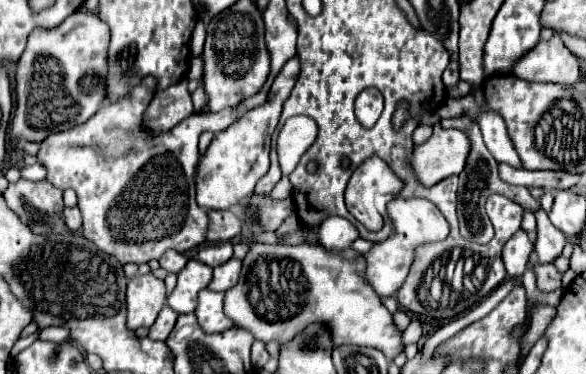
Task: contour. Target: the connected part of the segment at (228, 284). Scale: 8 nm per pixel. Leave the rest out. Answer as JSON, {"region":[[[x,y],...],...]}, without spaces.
{"region":[[[230,258],[226,264],[216,266],[214,268],[214,276],[212,276],[208,288],[210,290],[216,290],[216,292],[224,292],[224,290],[232,288],[238,282],[240,266],[242,266],[242,262],[236,260],[236,258]]]}

